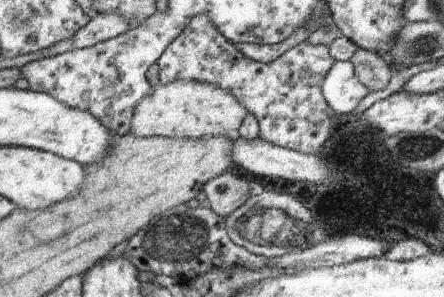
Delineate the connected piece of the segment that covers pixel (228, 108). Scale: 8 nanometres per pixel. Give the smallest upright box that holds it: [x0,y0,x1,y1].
[131,80,248,140]

